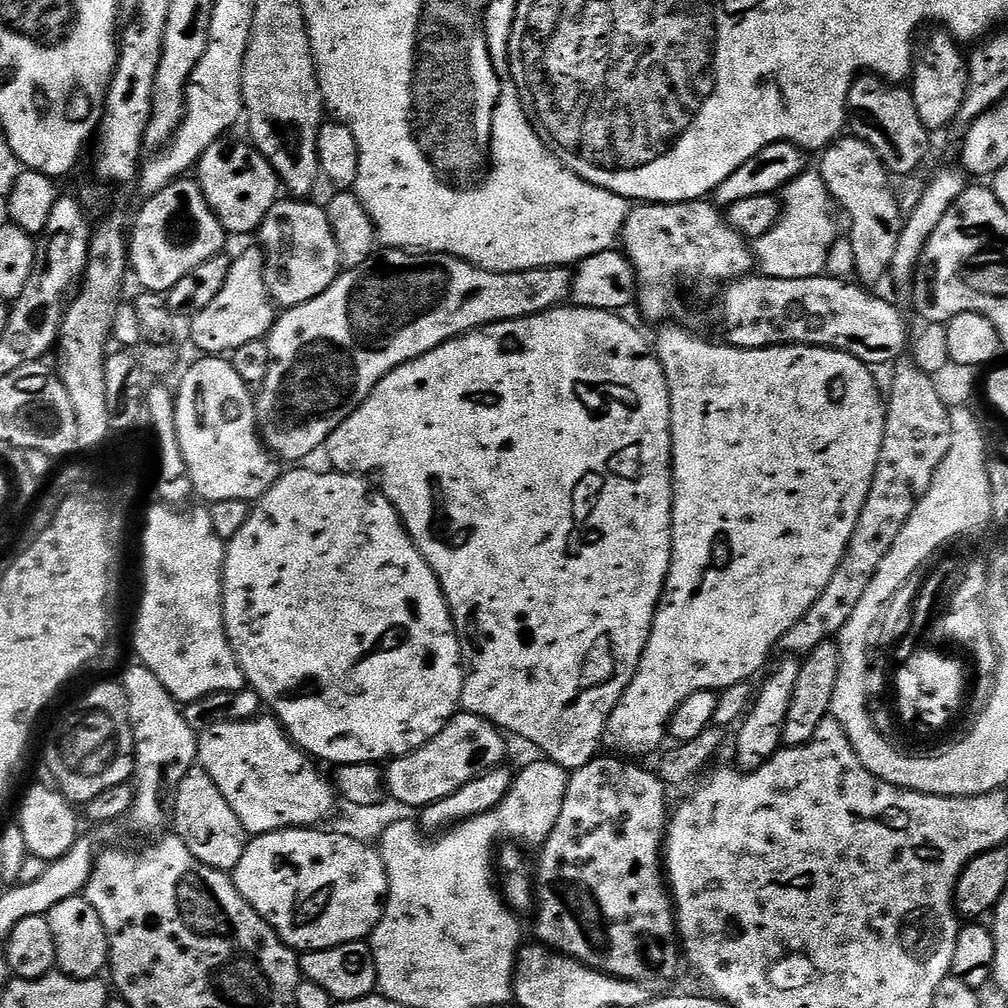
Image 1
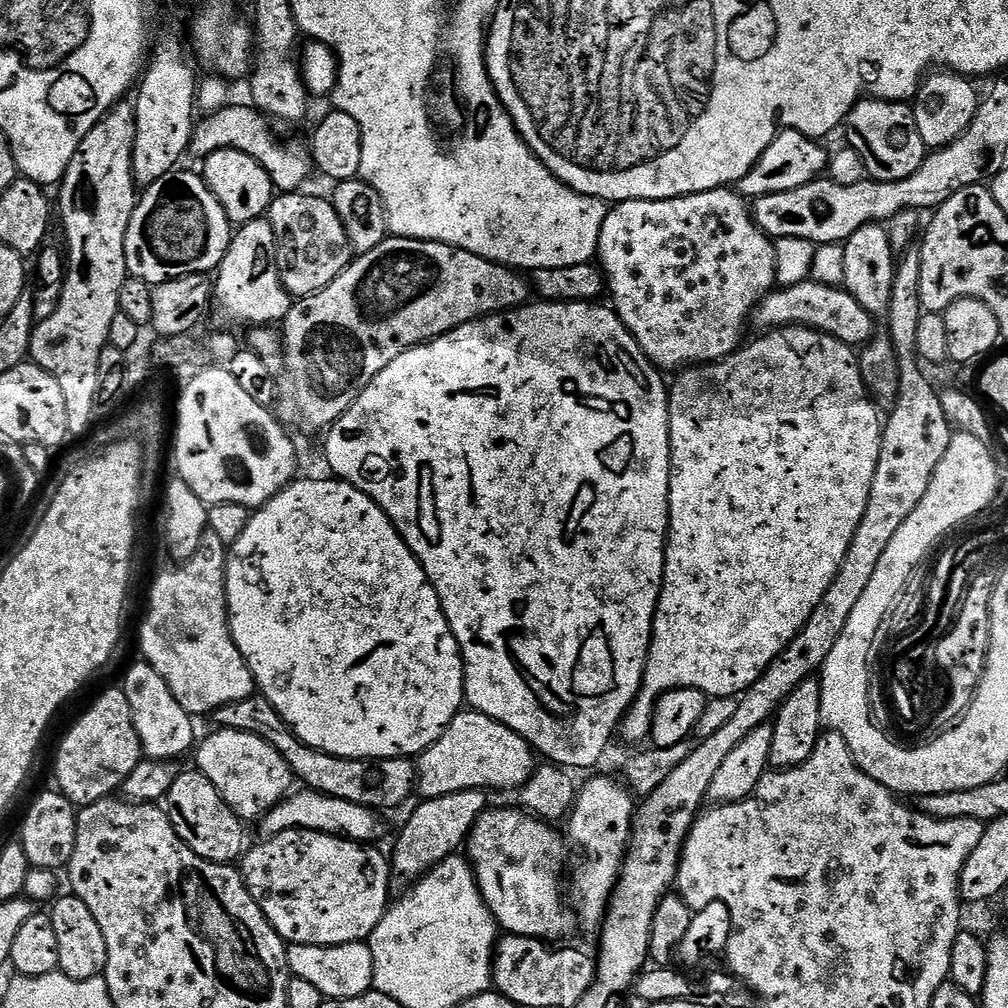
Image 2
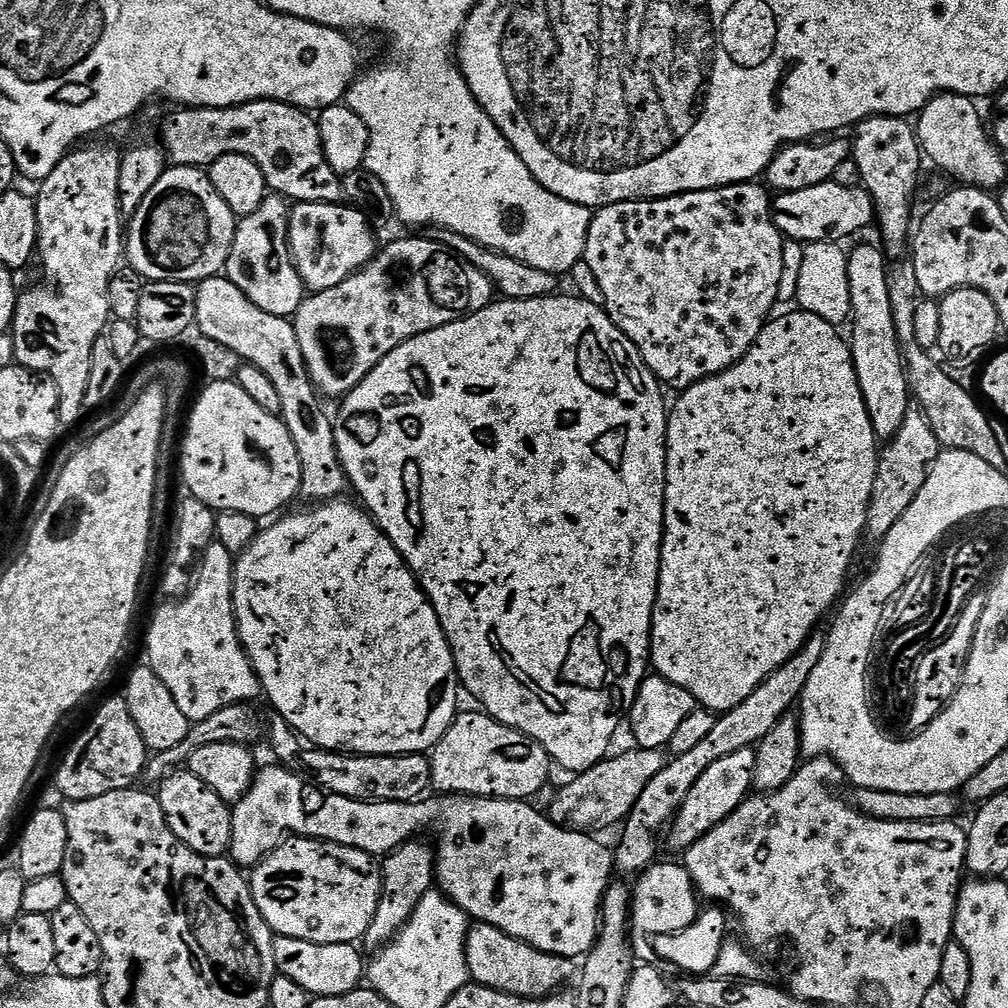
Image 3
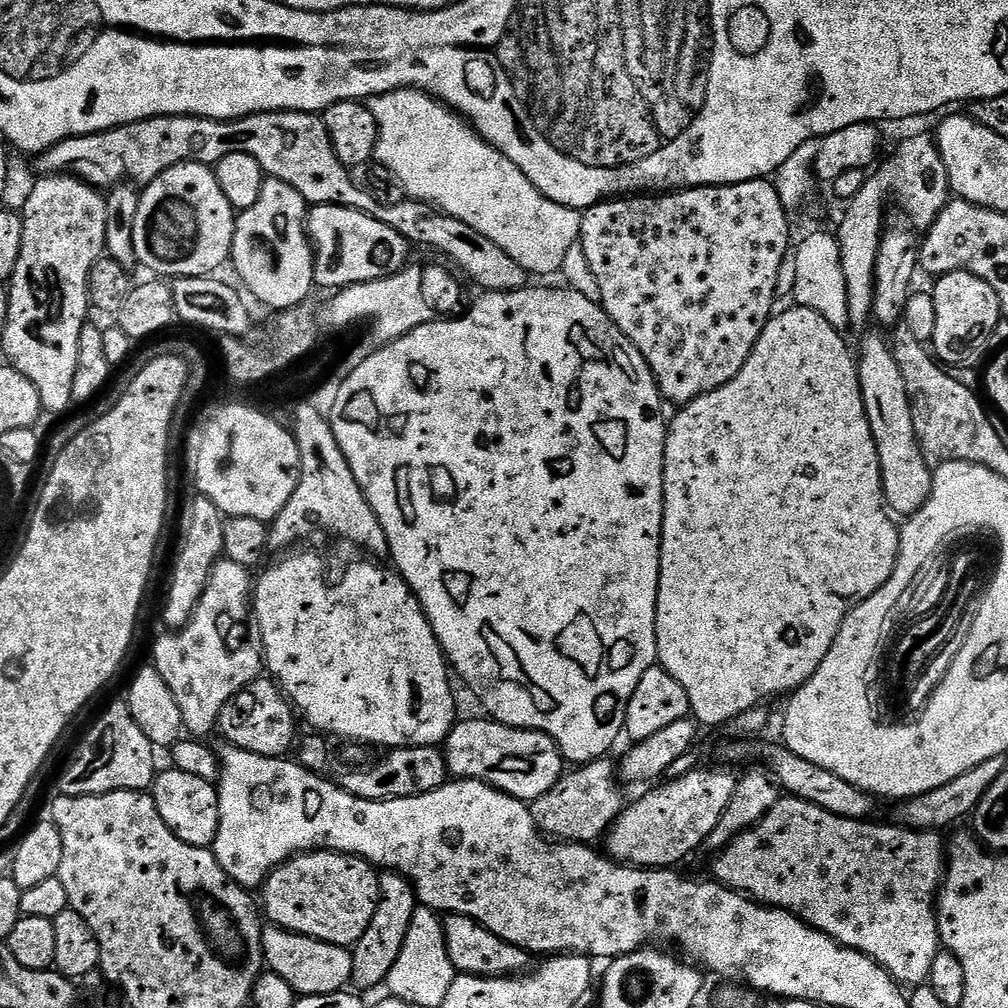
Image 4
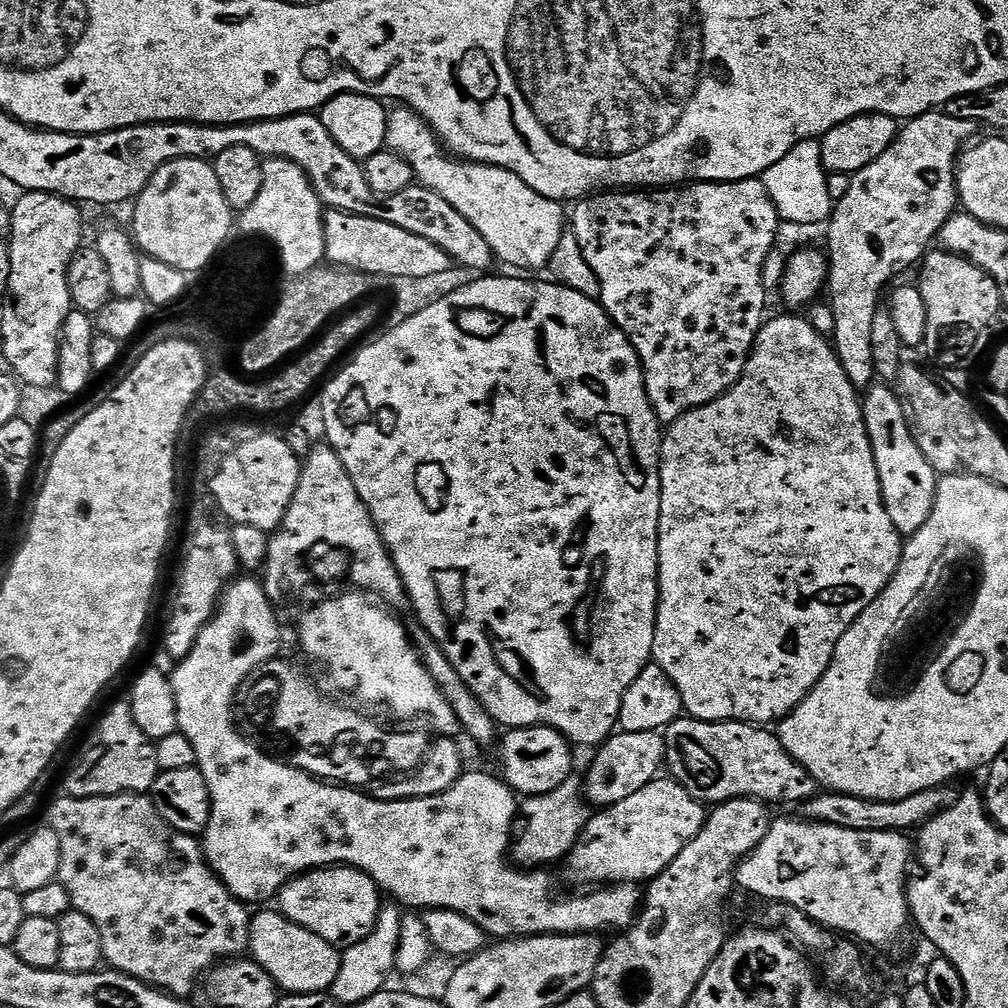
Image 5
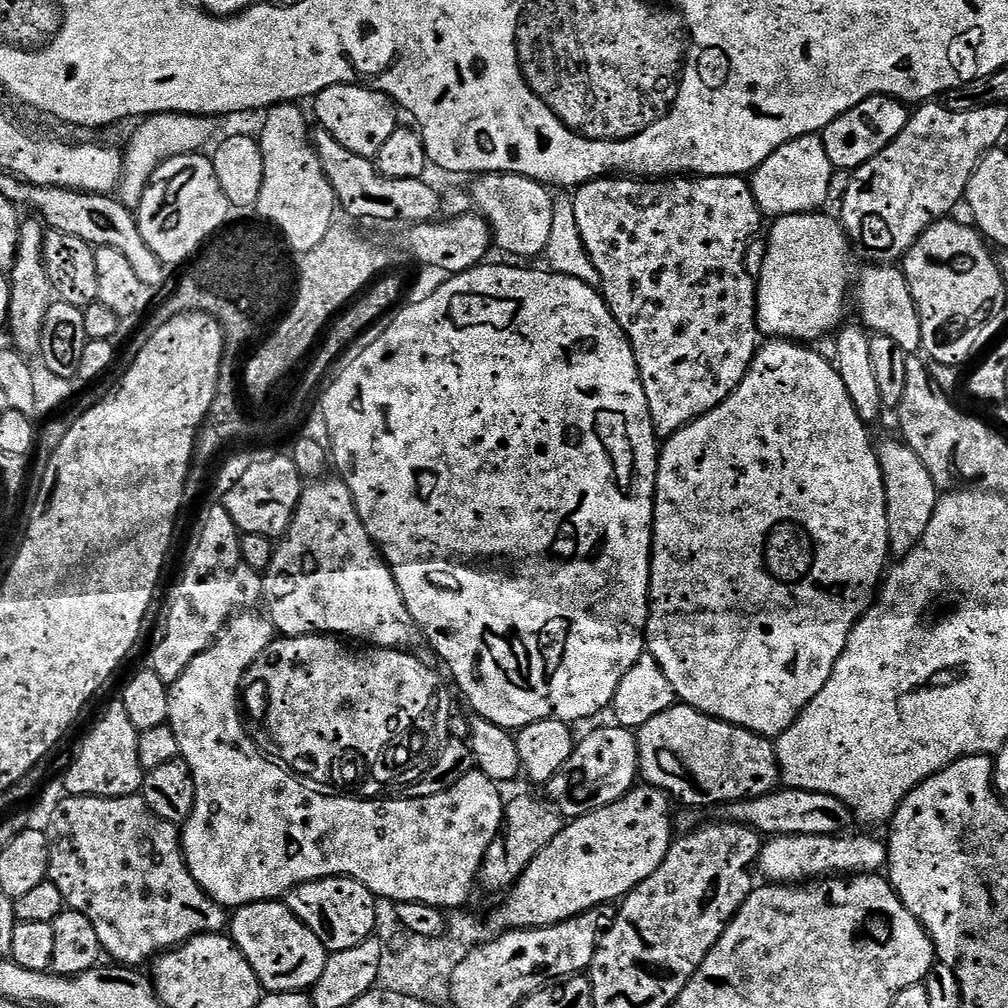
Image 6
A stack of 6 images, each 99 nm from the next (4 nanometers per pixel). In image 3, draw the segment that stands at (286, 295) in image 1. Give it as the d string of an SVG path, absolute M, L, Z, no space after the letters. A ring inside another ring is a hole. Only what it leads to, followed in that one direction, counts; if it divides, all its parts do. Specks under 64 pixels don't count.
M293 203L288 214L288 245L305 289L315 294L336 288L369 264L378 251L372 231L374 228L368 217L347 203Z

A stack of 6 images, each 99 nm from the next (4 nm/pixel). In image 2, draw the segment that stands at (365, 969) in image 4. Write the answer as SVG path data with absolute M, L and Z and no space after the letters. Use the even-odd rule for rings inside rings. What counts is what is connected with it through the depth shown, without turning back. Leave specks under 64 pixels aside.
M462 790L458 794L446 794L433 800L421 799L420 805L408 816L396 845L390 851L390 867L393 877L404 886L426 875L434 866L438 866L447 856L455 856L465 847L468 833L478 822L483 812L488 811L489 793L484 790Z

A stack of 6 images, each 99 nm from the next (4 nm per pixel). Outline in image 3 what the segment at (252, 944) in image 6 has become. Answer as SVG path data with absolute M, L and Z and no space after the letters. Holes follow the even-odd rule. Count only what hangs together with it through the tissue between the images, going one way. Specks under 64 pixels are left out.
M276 936L274 939L274 962L277 973L290 982L298 982L309 997L350 994L361 987L366 976L366 960L360 957L361 949L356 944L319 944L302 942L298 938Z

